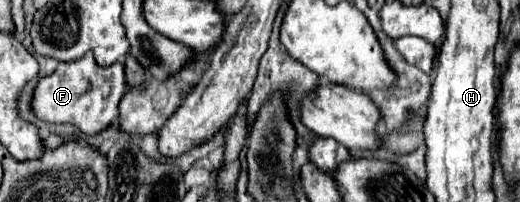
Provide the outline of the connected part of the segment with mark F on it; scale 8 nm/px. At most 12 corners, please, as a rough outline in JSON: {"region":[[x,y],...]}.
{"region":[[86,53],[38,81],[32,109],[96,135],[118,121],[124,63]]}

